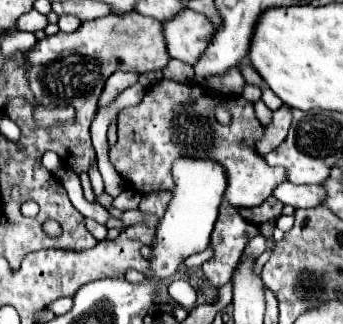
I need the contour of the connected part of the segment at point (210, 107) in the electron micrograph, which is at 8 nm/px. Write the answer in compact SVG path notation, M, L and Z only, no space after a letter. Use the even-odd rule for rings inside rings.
M163 78L145 90L145 96L137 106L119 112L119 138L109 150L111 164L131 188L141 194L151 194L175 188L171 166L177 158L207 158L221 164L227 174L227 190L223 200L229 202L229 206L251 208L261 204L273 194L273 188L285 180L285 172L265 164L265 158L253 152L253 144L263 128L255 118L253 102L243 96L215 98L207 92L193 98L191 88L193 86L189 82ZM219 106L227 108L231 114L231 122L227 126L215 118L215 110Z

